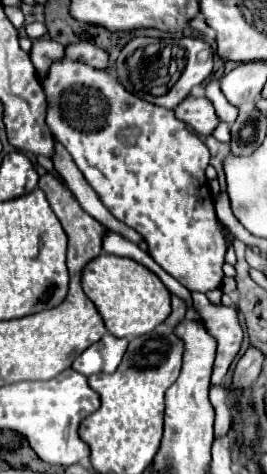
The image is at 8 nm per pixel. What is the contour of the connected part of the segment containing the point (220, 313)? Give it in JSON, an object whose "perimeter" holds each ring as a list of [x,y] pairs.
{"perimeter":[[[191,293],[194,306],[199,316],[203,318],[211,336],[217,338],[217,358],[211,376],[211,384],[221,384],[233,358],[239,352],[243,330],[237,320],[237,312],[233,306],[213,305],[204,293]]]}

